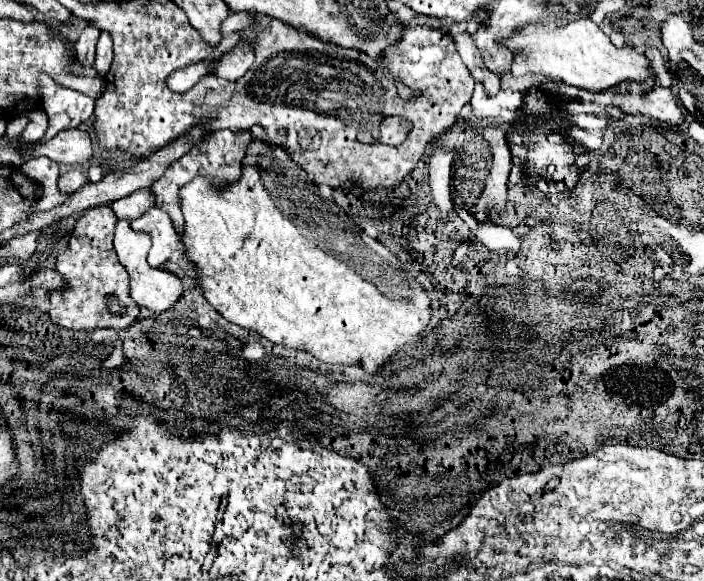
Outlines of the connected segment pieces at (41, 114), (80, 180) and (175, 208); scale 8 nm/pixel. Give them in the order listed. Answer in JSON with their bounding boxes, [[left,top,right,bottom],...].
[[23,108,47,142],[59,168,89,194],[151,130,253,232]]

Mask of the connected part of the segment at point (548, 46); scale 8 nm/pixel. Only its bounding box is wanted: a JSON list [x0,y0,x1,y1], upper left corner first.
[503,18,657,94]

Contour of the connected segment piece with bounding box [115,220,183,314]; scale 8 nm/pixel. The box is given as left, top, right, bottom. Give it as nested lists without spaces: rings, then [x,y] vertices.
[[[119,220],[117,222],[117,228],[115,228],[115,252],[117,252],[119,260],[121,260],[121,264],[127,268],[129,278],[131,278],[129,296],[141,308],[147,308],[153,314],[161,314],[161,312],[173,308],[179,302],[179,298],[183,294],[183,286],[181,286],[181,280],[177,276],[169,274],[167,270],[153,268],[153,266],[147,264],[147,252],[149,252],[149,248],[151,248],[151,238],[147,234],[135,232],[127,220]]]

